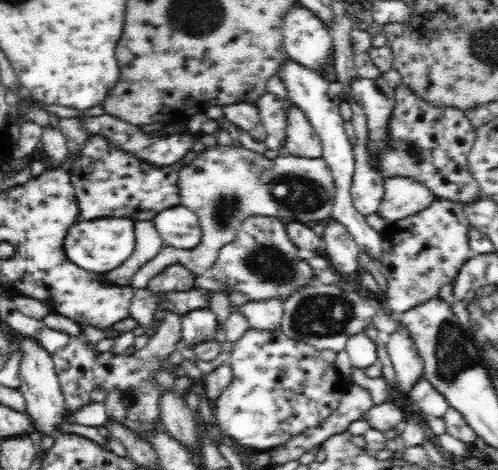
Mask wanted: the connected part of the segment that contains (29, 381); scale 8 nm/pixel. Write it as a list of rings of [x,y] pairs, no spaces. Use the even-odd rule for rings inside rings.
[[[24,336],[20,350],[24,352],[22,364],[20,364],[20,394],[26,402],[26,418],[32,420],[34,432],[42,434],[42,438],[60,438],[62,426],[70,422],[72,410],[66,404],[66,398],[60,388],[60,378],[56,374],[56,366],[52,356],[36,344],[36,340]]]

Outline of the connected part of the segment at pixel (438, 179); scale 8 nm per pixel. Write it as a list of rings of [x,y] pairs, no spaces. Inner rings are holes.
[[[406,84],[396,94],[396,106],[388,124],[388,150],[380,154],[380,174],[408,176],[422,182],[438,200],[452,200],[462,206],[480,202],[480,184],[468,170],[468,156],[478,138],[470,118],[458,108],[434,108],[416,96]]]

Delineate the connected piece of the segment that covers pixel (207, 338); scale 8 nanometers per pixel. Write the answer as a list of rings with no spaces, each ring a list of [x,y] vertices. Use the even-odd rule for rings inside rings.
[[[210,308],[192,310],[182,316],[182,336],[180,338],[188,348],[194,348],[204,342],[214,342],[216,326],[222,326],[222,324],[218,324],[218,316]]]

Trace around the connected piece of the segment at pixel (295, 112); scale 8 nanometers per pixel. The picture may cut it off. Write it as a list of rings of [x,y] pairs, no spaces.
[[[290,106],[288,110],[288,126],[286,126],[286,146],[282,152],[286,156],[302,156],[302,158],[322,158],[324,148],[320,138],[316,136],[312,124],[304,116],[302,110]]]

